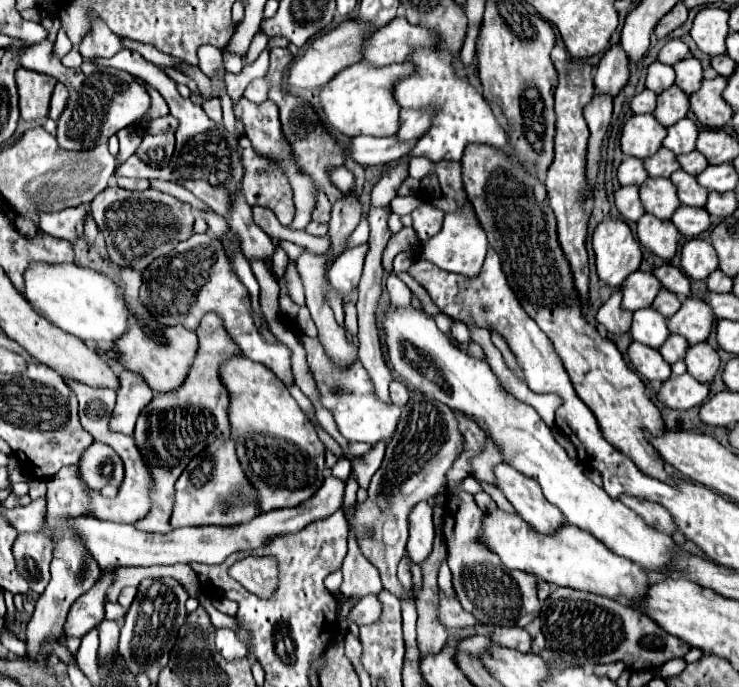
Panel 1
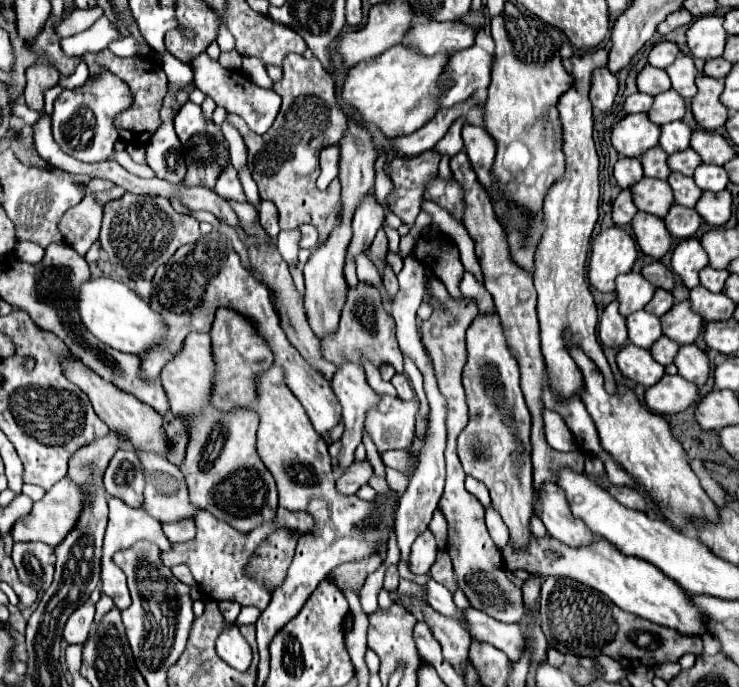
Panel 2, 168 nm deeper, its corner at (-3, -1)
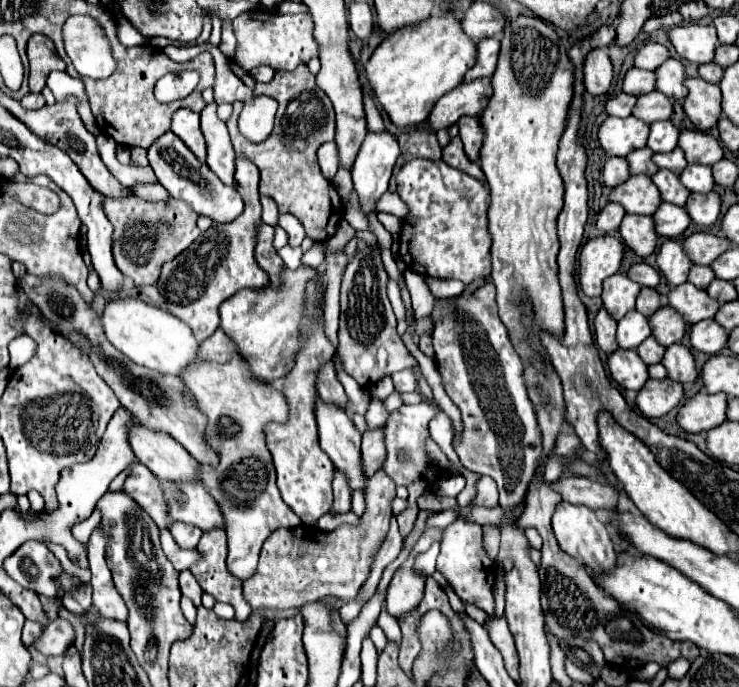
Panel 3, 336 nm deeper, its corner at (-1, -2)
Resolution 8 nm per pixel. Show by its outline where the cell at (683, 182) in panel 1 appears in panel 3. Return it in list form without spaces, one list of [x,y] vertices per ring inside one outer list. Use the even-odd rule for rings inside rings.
[[[659,169],[651,179],[657,185],[657,189],[661,191],[661,199],[663,201],[673,203],[673,205],[679,205],[679,207],[685,205],[685,201],[689,197],[689,189],[681,185],[679,177],[673,171]]]

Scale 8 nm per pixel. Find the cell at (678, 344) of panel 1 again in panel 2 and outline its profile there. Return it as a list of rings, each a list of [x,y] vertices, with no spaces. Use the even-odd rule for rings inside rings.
[[[661,336],[661,338],[651,346],[653,358],[655,358],[659,364],[663,364],[663,366],[673,364],[677,352],[679,352],[679,344],[673,342],[673,340],[669,340],[667,336]]]

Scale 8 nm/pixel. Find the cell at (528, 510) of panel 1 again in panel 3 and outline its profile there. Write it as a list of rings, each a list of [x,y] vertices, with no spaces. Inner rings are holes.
[[[559,503],[555,515],[553,515],[553,531],[559,541],[559,547],[573,559],[581,561],[585,567],[589,567],[593,573],[605,573],[615,569],[617,565],[617,551],[613,547],[609,529],[603,521],[599,521],[597,513],[583,507],[583,505],[571,505],[571,503]]]

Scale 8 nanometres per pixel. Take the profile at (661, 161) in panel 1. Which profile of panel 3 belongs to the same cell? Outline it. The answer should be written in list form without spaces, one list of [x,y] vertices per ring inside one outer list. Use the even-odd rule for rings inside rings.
[[[643,147],[643,149],[635,149],[635,151],[631,151],[629,155],[627,155],[627,163],[629,163],[629,173],[633,175],[655,175],[657,173],[657,165],[651,161],[651,155],[653,155],[653,151],[651,149],[647,149],[647,147]]]

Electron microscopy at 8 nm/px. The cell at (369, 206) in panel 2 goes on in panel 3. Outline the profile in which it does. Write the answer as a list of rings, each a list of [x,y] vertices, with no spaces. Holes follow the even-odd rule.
[[[387,129],[379,133],[367,131],[367,137],[351,169],[355,191],[359,193],[365,213],[375,209],[377,199],[387,191],[397,157],[399,143]]]

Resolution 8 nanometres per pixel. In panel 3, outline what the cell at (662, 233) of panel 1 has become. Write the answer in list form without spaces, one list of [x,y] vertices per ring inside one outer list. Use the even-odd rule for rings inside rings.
[[[625,215],[619,225],[621,239],[639,257],[647,257],[657,247],[657,233],[653,229],[653,219],[643,215]]]

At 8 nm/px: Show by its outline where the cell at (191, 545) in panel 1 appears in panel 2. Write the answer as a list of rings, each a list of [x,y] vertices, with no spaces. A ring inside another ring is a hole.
[[[365,460],[365,462],[357,462],[357,464],[351,464],[343,474],[341,474],[341,478],[337,480],[337,490],[341,492],[341,494],[345,494],[345,496],[353,496],[363,484],[367,484],[369,482],[369,478],[371,478],[371,474],[373,474],[373,468],[371,468],[371,464]]]

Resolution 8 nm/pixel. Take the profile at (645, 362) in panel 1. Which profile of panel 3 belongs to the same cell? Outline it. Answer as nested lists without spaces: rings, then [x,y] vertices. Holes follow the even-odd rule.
[[[617,349],[615,353],[611,353],[607,359],[607,367],[613,381],[617,381],[617,385],[627,391],[629,389],[639,391],[641,385],[645,385],[645,381],[649,379],[647,365],[641,361],[641,357],[635,351],[629,349],[627,351]]]

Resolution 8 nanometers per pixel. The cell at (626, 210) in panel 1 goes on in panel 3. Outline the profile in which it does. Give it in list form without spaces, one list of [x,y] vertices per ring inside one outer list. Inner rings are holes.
[[[607,203],[601,209],[599,217],[597,217],[597,223],[595,223],[597,225],[597,231],[601,235],[607,235],[607,233],[615,231],[619,227],[619,223],[621,223],[623,217],[625,217],[625,211],[623,211],[623,207],[619,203]]]

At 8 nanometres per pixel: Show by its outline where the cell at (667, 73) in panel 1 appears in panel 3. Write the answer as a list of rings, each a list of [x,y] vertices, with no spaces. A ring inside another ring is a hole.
[[[629,69],[625,79],[623,79],[623,91],[629,95],[643,95],[643,93],[651,93],[655,89],[655,75],[653,71],[645,71],[645,69]]]

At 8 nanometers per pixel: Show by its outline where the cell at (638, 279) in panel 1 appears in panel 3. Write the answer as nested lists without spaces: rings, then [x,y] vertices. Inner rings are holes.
[[[615,273],[603,281],[603,293],[601,293],[603,307],[615,321],[619,321],[625,313],[629,313],[635,307],[639,291],[641,291],[639,283],[631,281],[623,273]]]

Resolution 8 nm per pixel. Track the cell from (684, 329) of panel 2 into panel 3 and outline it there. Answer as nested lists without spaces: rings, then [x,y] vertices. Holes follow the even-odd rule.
[[[661,307],[655,315],[651,315],[649,325],[651,325],[651,335],[655,335],[663,347],[679,343],[687,329],[685,319],[671,307]]]

